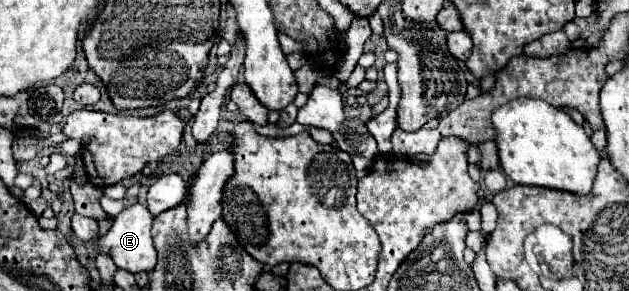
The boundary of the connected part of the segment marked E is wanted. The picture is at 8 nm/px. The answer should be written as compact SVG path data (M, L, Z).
M130 204L126 206L114 220L112 220L112 228L98 238L98 252L110 254L114 264L122 270L128 270L132 274L136 272L150 272L156 266L156 250L152 244L152 236L150 236L150 228L152 228L152 214L146 206L142 204Z

